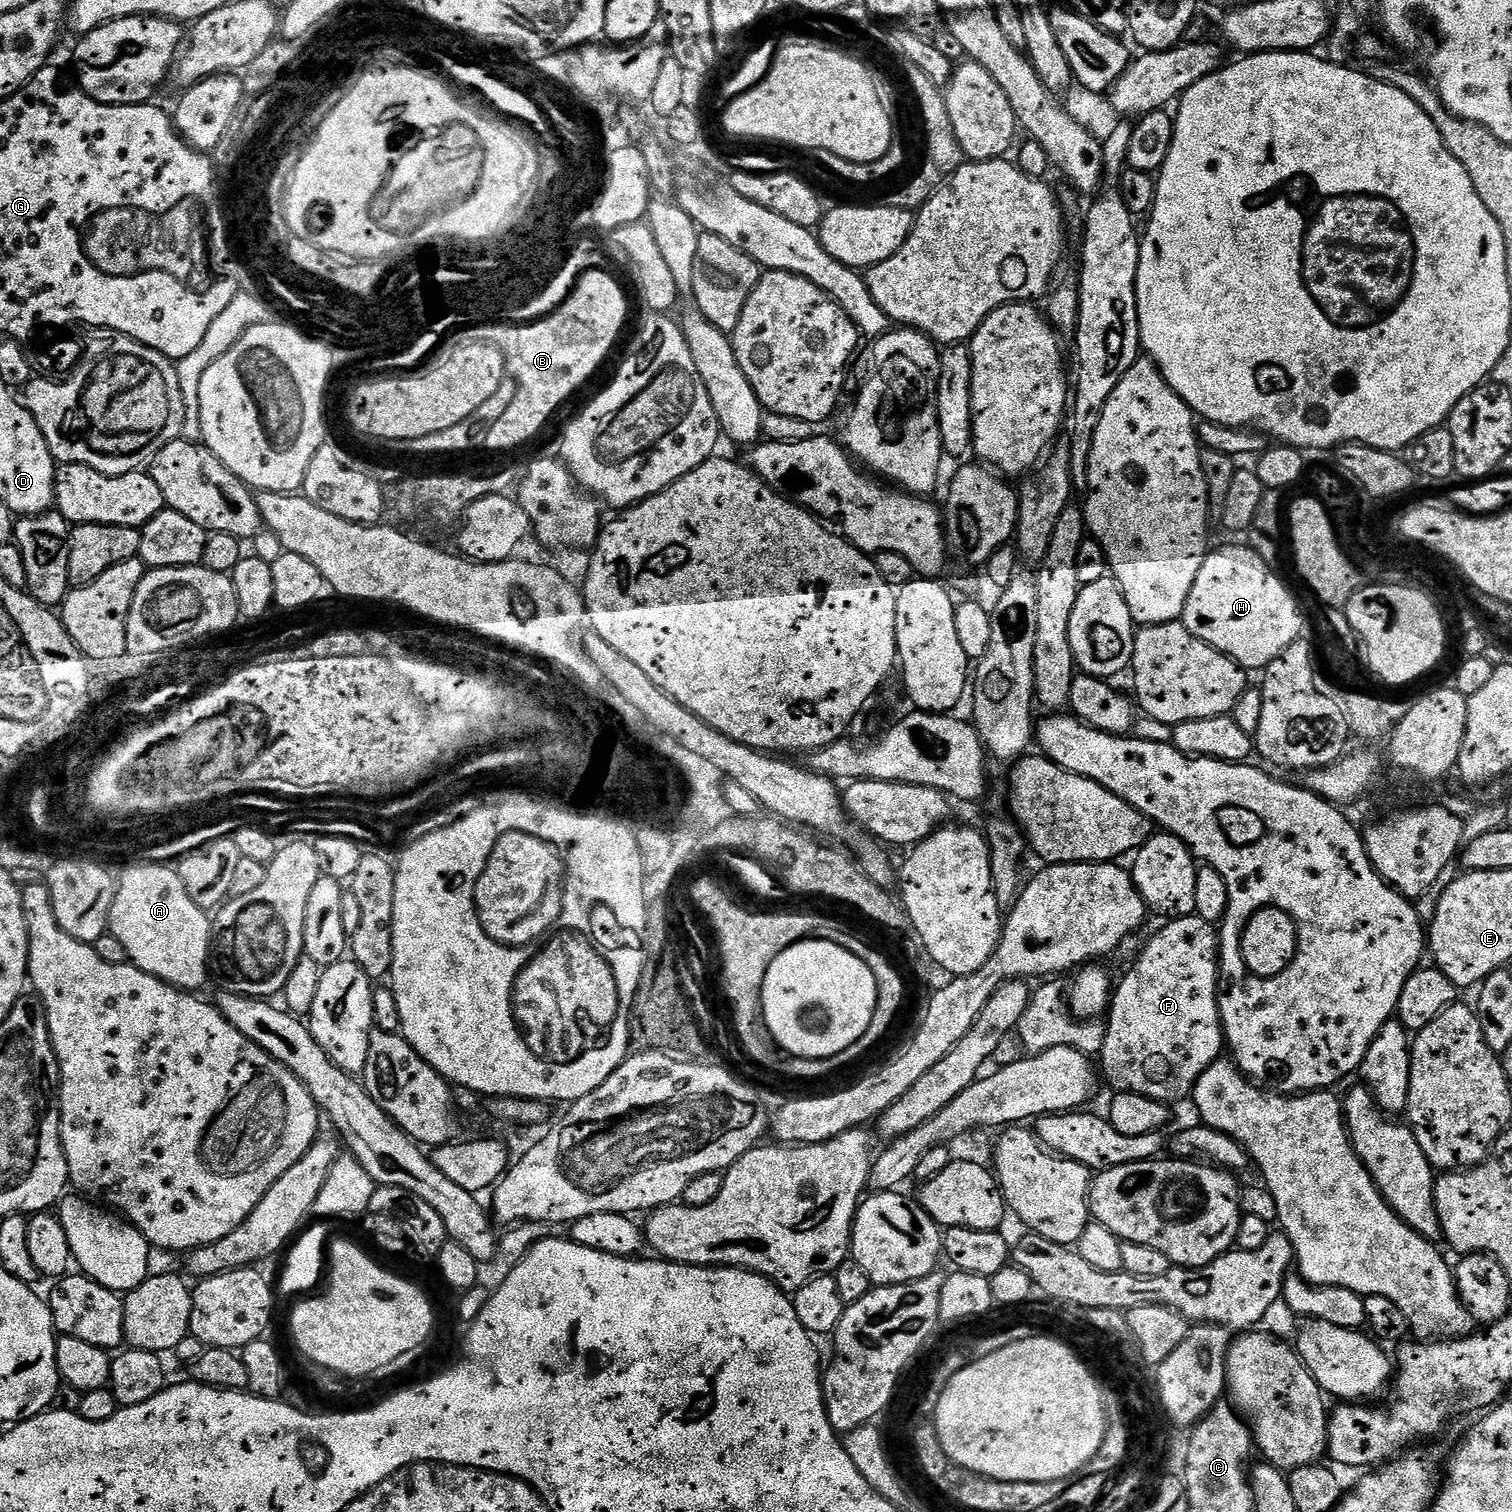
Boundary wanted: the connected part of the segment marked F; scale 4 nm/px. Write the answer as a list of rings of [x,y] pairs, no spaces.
[[[1195,914],[1180,916],[1176,920],[1168,920],[1165,928],[1160,928],[1148,940],[1148,945],[1140,952],[1140,957],[1132,964],[1132,969],[1125,974],[1115,985],[1110,996],[1110,1003],[1106,1013],[1106,1038],[1098,1057],[1099,1067],[1102,1069],[1102,1076],[1108,1079],[1113,1093],[1129,1092],[1130,1094],[1142,1094],[1146,1098],[1173,1102],[1172,1100],[1185,1100],[1191,1097],[1198,1078],[1204,1071],[1221,1059],[1225,1051],[1226,1041],[1224,1039],[1224,1025],[1220,1022],[1220,937],[1217,925],[1206,922]]]

